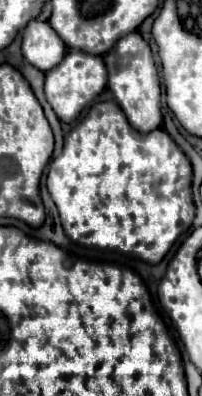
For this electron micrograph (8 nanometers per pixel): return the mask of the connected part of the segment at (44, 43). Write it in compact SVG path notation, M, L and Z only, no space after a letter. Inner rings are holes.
M31 21L23 31L23 55L39 71L51 71L65 57L65 43L49 23Z

